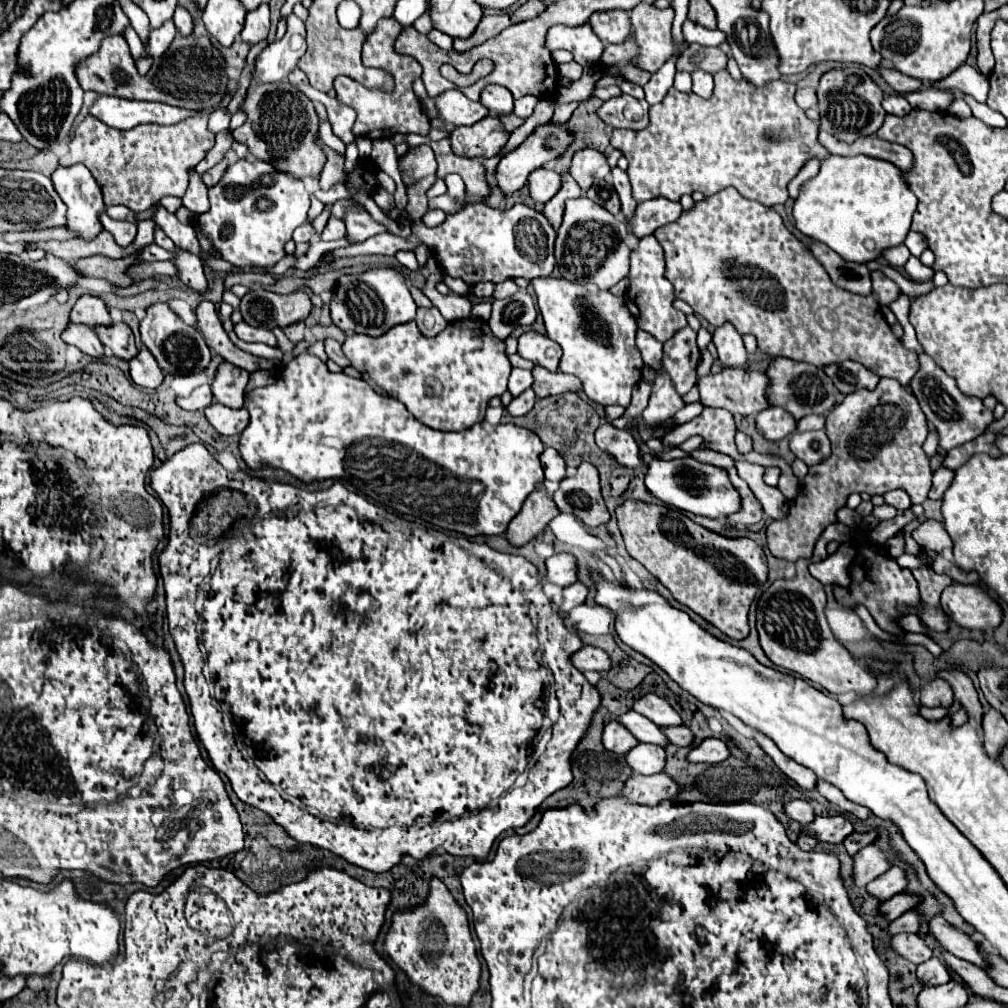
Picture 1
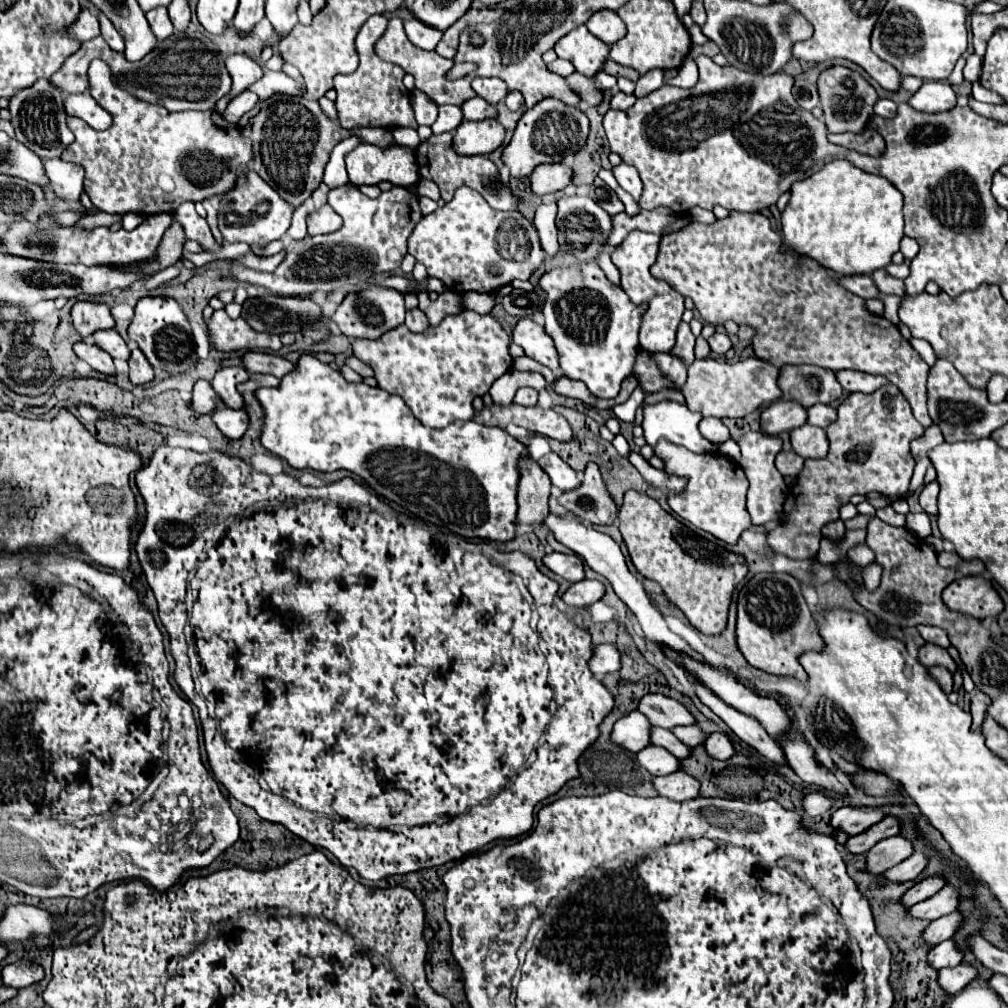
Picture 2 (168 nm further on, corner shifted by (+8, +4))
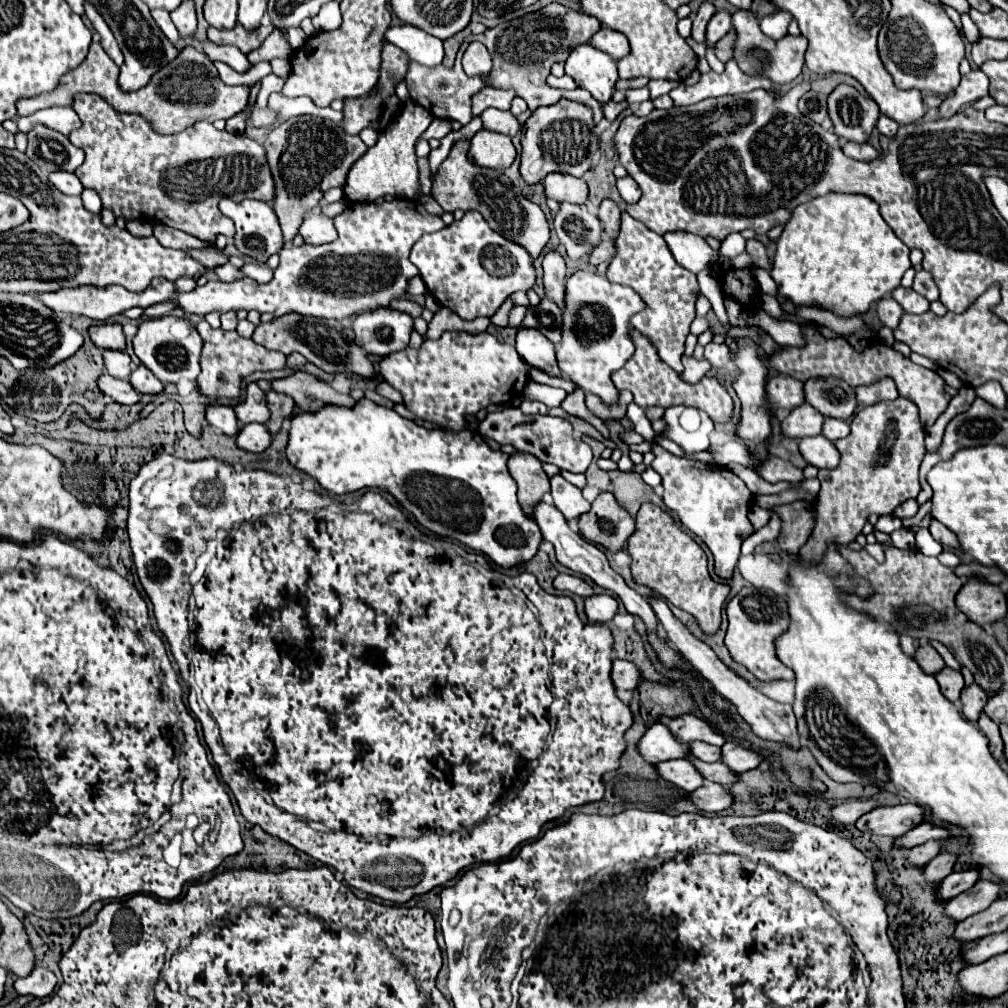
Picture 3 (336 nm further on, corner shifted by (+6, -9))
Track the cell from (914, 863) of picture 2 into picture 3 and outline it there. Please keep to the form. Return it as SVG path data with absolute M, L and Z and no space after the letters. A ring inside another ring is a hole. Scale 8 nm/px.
M941 852L939 856L935 856L929 864L923 866L923 878L929 882L941 882L945 876L949 876L953 872L953 864L955 864L955 856Z

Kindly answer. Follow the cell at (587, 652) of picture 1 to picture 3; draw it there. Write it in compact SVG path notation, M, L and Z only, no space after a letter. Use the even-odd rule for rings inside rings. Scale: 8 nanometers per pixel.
M613 660L613 670L611 670L611 682L615 686L616 695L625 704L629 704L633 698L633 688L641 680L637 666L633 666L627 660Z

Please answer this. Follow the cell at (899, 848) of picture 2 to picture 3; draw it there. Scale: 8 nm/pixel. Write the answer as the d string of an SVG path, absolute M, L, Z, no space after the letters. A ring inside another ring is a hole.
M929 840L921 846L913 846L911 850L907 850L905 860L911 862L913 866L919 866L919 864L925 866L929 860L933 860L939 854L939 850L941 850L941 842L939 840Z

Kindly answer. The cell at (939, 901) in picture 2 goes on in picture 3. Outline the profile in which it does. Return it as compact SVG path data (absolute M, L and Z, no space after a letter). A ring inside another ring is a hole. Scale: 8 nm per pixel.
M979 880L973 888L963 892L961 896L947 900L943 914L955 922L961 922L967 916L973 916L985 910L997 896L999 896L999 884L989 880Z

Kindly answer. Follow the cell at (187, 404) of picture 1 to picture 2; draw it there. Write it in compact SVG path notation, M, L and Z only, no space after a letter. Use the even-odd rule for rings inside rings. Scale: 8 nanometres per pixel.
M197 381L193 387L193 409L197 413L209 415L211 411L215 411L215 407L223 405L223 401L219 399L219 395L215 393L215 389L211 387L209 381Z

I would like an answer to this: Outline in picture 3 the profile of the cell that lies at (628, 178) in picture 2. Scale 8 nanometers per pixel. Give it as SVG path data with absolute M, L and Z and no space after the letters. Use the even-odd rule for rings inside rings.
M625 176L625 178L617 180L617 190L619 190L623 202L627 202L627 204L633 204L641 198L641 188L631 176Z

